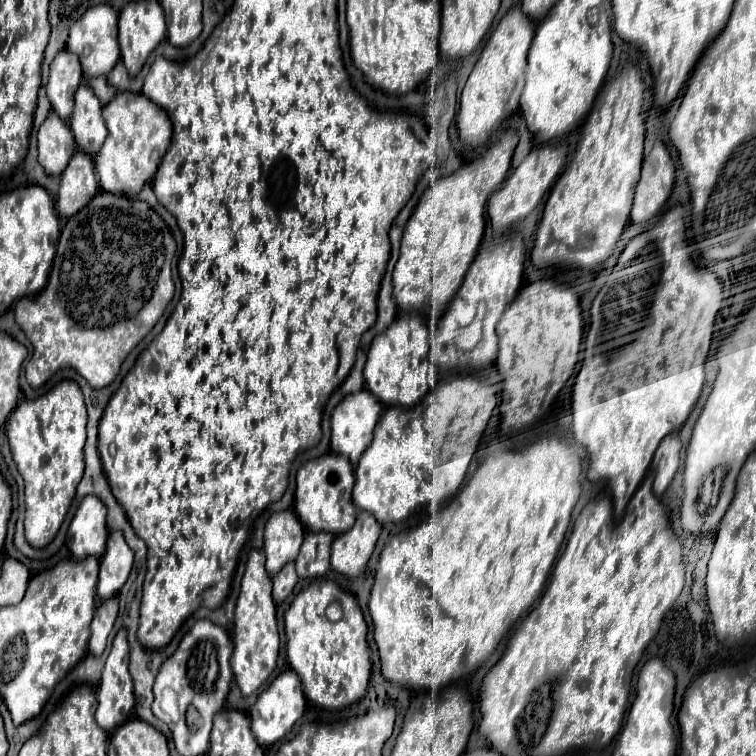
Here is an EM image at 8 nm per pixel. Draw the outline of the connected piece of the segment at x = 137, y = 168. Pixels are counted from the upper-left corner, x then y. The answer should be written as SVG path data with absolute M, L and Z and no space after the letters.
M118 93L102 113L108 127L108 137L94 157L98 183L106 193L138 197L142 187L154 179L156 169L170 145L172 121L166 111L140 93Z

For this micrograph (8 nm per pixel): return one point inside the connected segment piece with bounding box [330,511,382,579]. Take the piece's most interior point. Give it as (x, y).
(351, 552)

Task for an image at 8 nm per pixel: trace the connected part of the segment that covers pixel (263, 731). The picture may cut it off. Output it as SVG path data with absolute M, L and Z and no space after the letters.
M294 671L280 673L272 685L258 697L256 705L250 709L250 721L252 721L252 733L258 739L262 747L274 745L278 739L282 739L288 731L292 731L294 723L304 715L306 709L306 697L302 693L300 679Z

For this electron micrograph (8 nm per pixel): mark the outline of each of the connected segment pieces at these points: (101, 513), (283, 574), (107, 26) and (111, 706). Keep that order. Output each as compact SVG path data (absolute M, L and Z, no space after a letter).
M88 495L68 529L68 547L76 559L102 557L106 551L106 539L106 505L98 497Z
M294 563L286 565L278 575L272 577L272 581L274 581L274 601L282 603L294 591L298 583L298 577L294 573Z
M94 5L82 13L80 19L76 19L70 27L66 49L70 53L76 53L82 63L82 71L86 77L100 77L112 71L116 61L120 59L120 47L118 47L118 13L106 5Z
M120 629L114 637L96 697L98 697L96 721L104 731L114 731L116 727L132 719L134 693L132 677L128 673L126 629Z

